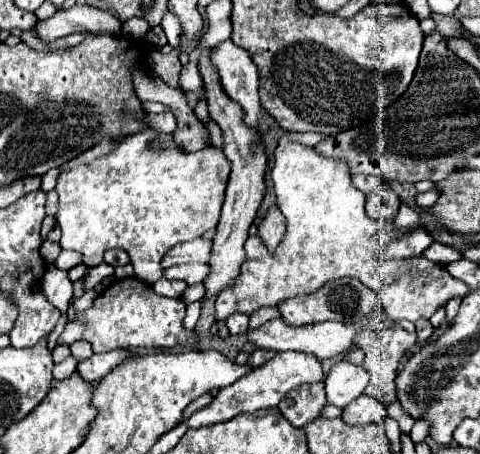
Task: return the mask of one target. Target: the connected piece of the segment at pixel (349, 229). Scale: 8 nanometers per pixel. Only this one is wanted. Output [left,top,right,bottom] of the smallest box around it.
[215,136,463,320]

